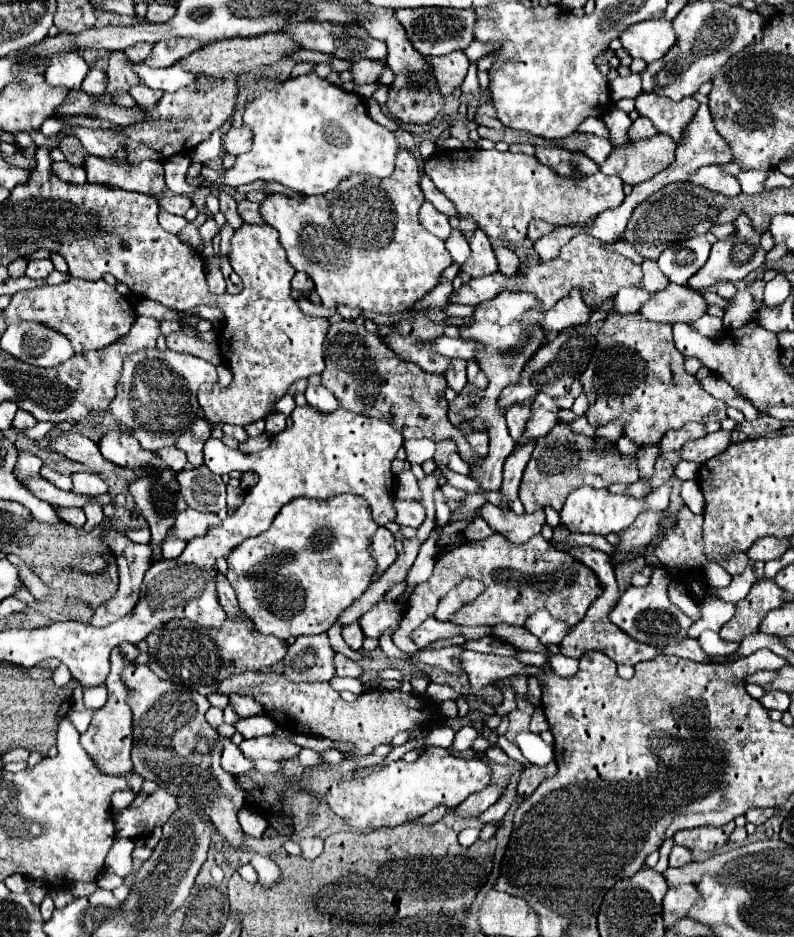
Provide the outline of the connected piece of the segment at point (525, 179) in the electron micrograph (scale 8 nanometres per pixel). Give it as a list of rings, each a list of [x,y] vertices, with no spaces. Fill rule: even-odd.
[[[443,150],[425,162],[425,174],[433,180],[433,184],[455,204],[457,212],[463,218],[473,218],[477,226],[489,238],[503,238],[507,242],[521,242],[527,236],[527,226],[531,220],[554,220],[554,225],[563,226],[571,223],[583,222],[607,208],[617,208],[625,194],[623,182],[619,176],[607,176],[597,172],[585,178],[559,178],[551,168],[543,166],[535,156],[527,154],[513,154],[513,152],[499,152],[499,150]]]

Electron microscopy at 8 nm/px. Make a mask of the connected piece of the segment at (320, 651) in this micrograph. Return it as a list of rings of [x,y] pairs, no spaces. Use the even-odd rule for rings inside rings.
[[[327,632],[317,634],[317,636],[299,636],[295,640],[293,646],[289,646],[287,656],[285,656],[285,676],[289,676],[289,680],[331,680],[335,676],[335,666],[333,666],[333,656],[335,650],[329,644]]]

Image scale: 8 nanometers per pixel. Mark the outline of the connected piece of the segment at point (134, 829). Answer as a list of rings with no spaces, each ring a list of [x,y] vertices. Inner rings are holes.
[[[163,788],[149,794],[141,806],[127,808],[115,816],[117,836],[135,838],[149,836],[155,826],[163,826],[165,820],[177,808],[177,798]]]

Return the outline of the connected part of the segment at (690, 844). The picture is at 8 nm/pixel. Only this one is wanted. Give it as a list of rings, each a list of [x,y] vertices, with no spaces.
[[[701,826],[701,828],[691,828],[691,830],[681,830],[673,836],[675,844],[681,844],[689,850],[703,850],[703,852],[713,852],[715,848],[721,848],[727,844],[727,832],[723,828],[715,826]]]

